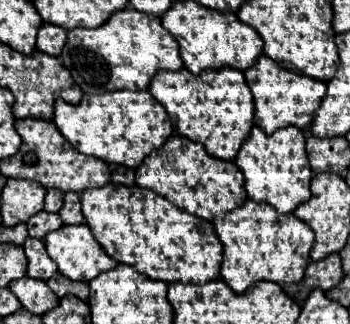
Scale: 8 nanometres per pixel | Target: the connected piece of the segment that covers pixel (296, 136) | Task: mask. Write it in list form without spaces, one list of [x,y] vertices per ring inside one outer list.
[[[254,126],[234,162],[244,174],[250,200],[266,202],[274,206],[280,214],[294,212],[300,204],[310,200],[310,180],[314,172],[306,156],[306,138],[298,128],[280,128],[278,132],[268,136],[258,126]]]

